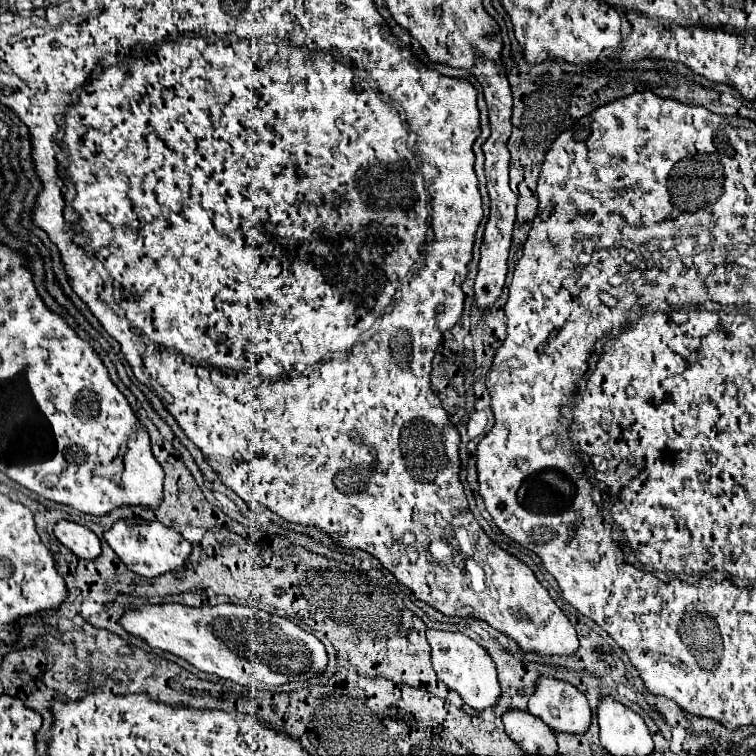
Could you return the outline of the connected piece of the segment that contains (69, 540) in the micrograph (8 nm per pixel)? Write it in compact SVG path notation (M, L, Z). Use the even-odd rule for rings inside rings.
M60 520L54 526L54 536L80 558L94 560L100 556L100 538L82 524Z

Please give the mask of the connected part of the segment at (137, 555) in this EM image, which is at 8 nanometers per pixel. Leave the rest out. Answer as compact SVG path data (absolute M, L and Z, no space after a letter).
M128 518L118 520L112 524L110 530L104 532L104 540L132 572L146 578L154 578L174 568L180 568L184 560L188 558L188 554L192 552L190 542L186 542L180 532L170 530L168 526L162 526L160 522L146 522L146 520L142 522L128 520Z

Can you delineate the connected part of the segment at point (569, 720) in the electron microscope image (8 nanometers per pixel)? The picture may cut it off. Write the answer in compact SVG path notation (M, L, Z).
M540 676L528 702L528 712L542 718L552 730L582 734L590 726L592 710L586 696L570 682Z

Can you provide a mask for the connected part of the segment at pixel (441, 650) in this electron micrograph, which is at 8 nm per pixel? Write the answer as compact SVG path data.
M426 630L428 644L432 648L432 666L436 670L438 680L442 680L448 688L456 690L466 704L476 710L492 708L500 696L500 686L496 680L496 666L490 654L474 642L470 636L460 632L444 632L444 630Z

